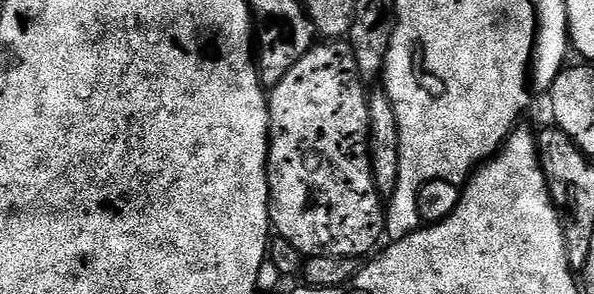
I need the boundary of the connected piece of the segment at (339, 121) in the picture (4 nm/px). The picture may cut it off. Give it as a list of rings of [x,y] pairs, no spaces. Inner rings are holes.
[[[325,39],[320,43],[314,44],[313,48],[307,51],[307,55],[303,55],[299,59],[299,63],[295,63],[295,67],[291,67],[291,71],[287,71],[287,75],[283,75],[283,79],[279,79],[279,83],[272,86],[268,99],[269,219],[276,236],[282,237],[288,243],[291,243],[306,258],[318,257],[319,255],[343,255],[344,257],[361,259],[366,255],[372,254],[382,244],[385,237],[385,215],[387,209],[383,204],[381,194],[377,192],[375,187],[375,179],[369,162],[369,99],[367,85],[359,75],[359,67],[355,63],[353,48],[350,47],[348,40]]]

